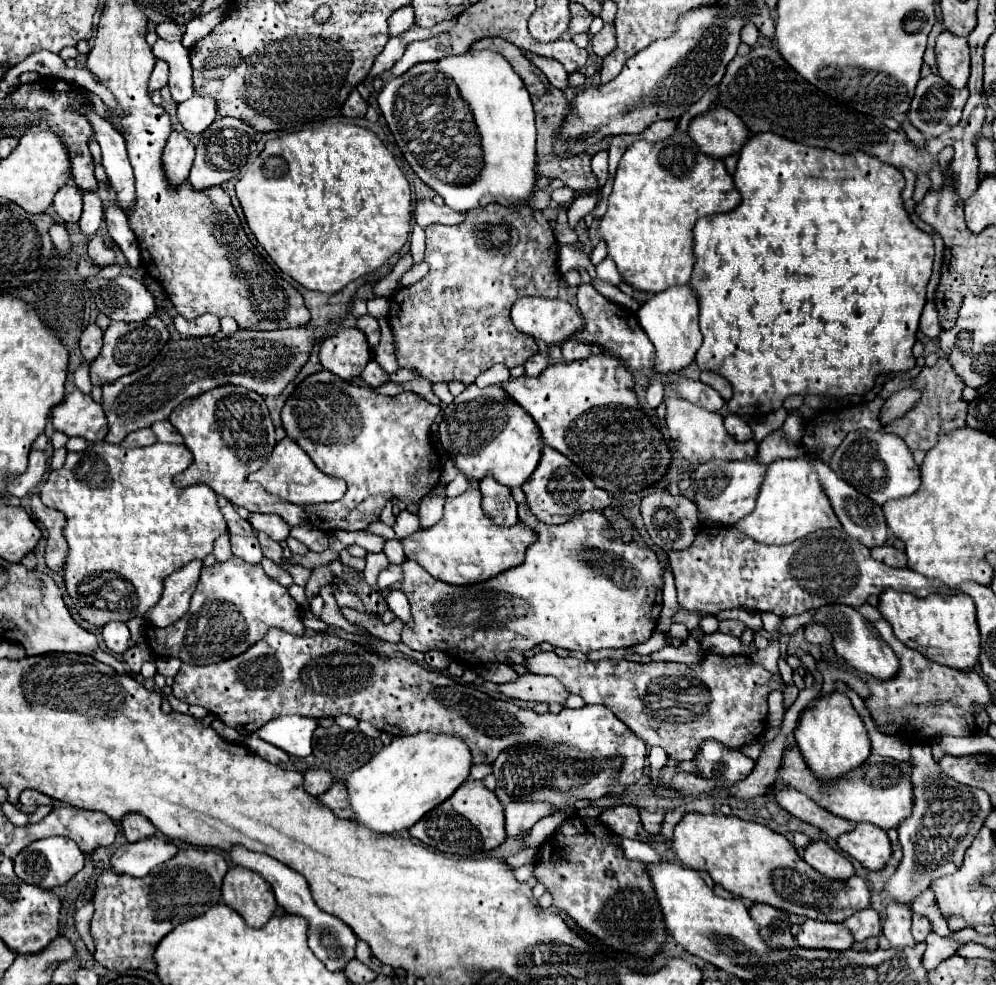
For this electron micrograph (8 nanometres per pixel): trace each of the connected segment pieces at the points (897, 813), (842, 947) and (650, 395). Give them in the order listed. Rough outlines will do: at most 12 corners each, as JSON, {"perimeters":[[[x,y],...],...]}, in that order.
{"perimeters":[[[796,745],[780,777],[820,807],[884,831],[912,815],[908,761],[872,753],[822,787]],[[806,919],[796,941],[804,949],[846,951],[854,943],[840,923]],[[690,285],[656,293],[638,309],[656,347],[658,375],[646,411],[662,403],[668,371],[690,365],[702,343]]]}

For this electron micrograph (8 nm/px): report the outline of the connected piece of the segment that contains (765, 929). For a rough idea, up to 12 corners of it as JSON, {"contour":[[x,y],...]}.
{"contour":[[756,903],[750,917],[772,949],[792,949],[788,915]]}

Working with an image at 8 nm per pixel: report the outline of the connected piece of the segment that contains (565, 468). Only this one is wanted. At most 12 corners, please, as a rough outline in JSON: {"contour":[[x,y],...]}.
{"contour":[[544,447],[524,483],[542,523],[616,509],[574,463]]}

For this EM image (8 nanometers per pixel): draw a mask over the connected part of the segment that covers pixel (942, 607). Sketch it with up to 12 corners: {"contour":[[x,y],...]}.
{"contour":[[884,591],[878,609],[904,645],[972,669],[980,655],[968,595]]}

